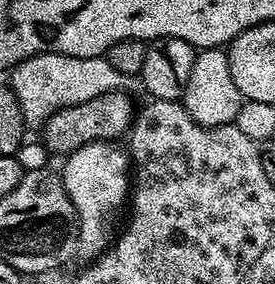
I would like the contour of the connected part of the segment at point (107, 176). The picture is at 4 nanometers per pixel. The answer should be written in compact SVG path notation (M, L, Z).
M93 140L89 144L70 152L64 157L65 169L60 169L59 175L71 202L77 211L77 252L80 255L96 258L109 247L115 236L113 223L117 220L117 215L121 212L121 207L126 207L127 193L131 188L131 160L124 147L107 140Z

